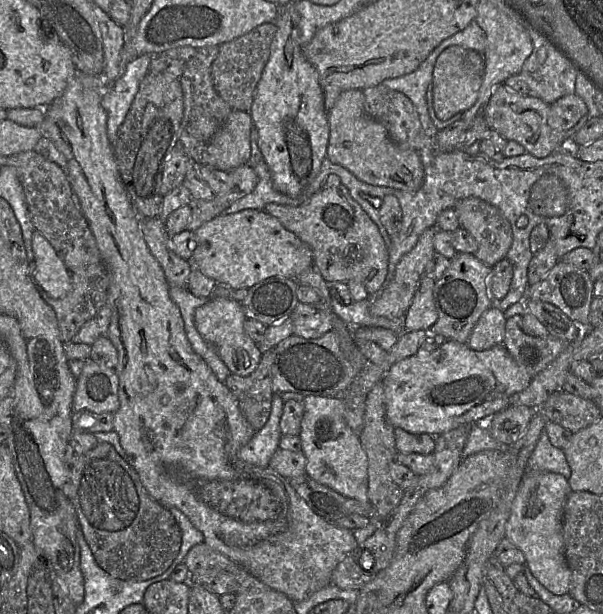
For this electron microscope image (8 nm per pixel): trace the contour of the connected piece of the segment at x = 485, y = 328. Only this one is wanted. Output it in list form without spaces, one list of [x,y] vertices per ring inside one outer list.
[[[492,305],[473,328],[466,344],[472,350],[482,351],[503,343],[506,318],[503,312]]]

